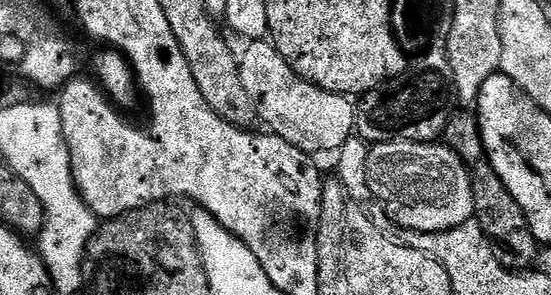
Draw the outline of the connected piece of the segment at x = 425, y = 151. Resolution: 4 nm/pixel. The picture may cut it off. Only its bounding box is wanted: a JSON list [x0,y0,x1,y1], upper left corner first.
[368,141,476,236]

